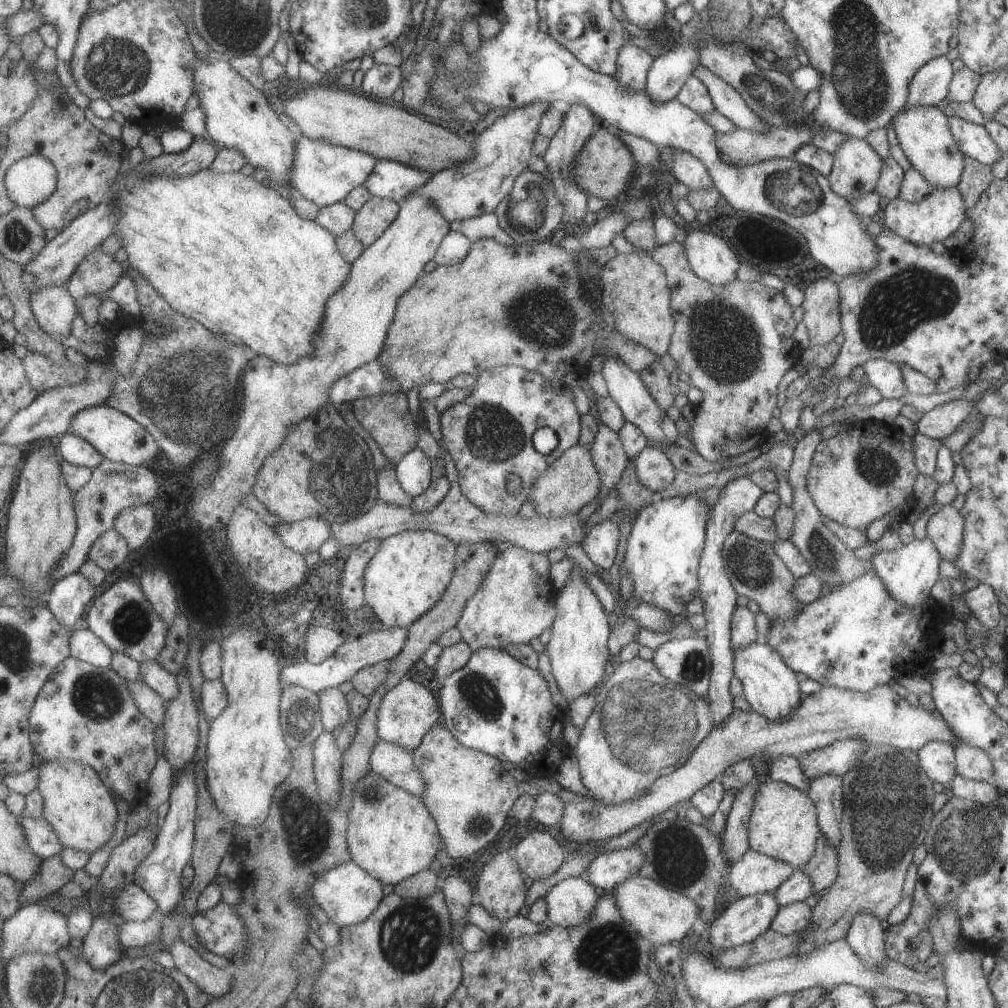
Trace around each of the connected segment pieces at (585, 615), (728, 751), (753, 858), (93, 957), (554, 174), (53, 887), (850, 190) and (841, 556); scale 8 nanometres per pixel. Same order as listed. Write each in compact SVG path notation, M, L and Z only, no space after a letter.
M576 564L570 571L570 579L557 590L555 606L557 616L546 644L551 674L561 696L569 704L577 696L593 694L604 680L607 660L607 636L611 630L607 616L595 594L585 586Z
M885 685L875 686L867 692L849 689L823 687L818 692L805 695L799 700L797 708L785 718L767 720L757 712L733 709L723 724L713 726L709 734L699 742L687 762L678 765L668 775L657 778L641 796L620 803L604 805L589 794L565 805L561 832L564 838L575 844L590 840L609 840L644 820L672 808L679 801L687 802L697 790L709 782L721 778L727 766L739 760L749 759L753 754L763 755L767 759L776 756L792 756L799 759L805 753L820 749L831 742L859 738L868 745L891 745L899 750L916 752L927 742L949 742L951 746L959 744L945 720L935 710L929 712L921 705L911 706L905 698Z
M749 849L729 867L729 886L739 897L773 892L793 870L786 862Z
M92 918L92 925L84 936L80 948L92 969L104 970L115 960L119 960L118 954L124 948L117 942L115 936L117 927L103 918Z
M573 104L569 110L563 114L563 122L559 130L550 138L549 145L543 154L542 159L546 164L546 175L551 179L554 186L556 200L563 207L560 218L563 229L569 233L573 228L577 228L583 222L589 222L590 214L587 211L587 194L578 189L572 178L572 168L576 162L576 154L582 149L584 142L592 135L597 128L595 116L591 110L587 110L583 104Z
M60 852L44 858L40 862L37 876L25 882L23 890L18 894L18 903L21 907L31 902L41 902L43 897L57 893L61 886L72 880L74 871L68 869L60 859Z
M847 137L837 148L826 180L833 194L857 200L877 185L882 160L864 139Z
M821 428L817 430L809 430L805 436L797 441L796 446L792 450L791 466L788 470L788 483L792 488L792 505L794 514L793 526L791 527L791 538L789 540L797 547L801 556L808 562L809 572L813 576L817 576L823 584L825 592L831 592L833 588L847 584L855 578L859 578L861 574L874 570L871 562L865 559L856 558L853 551L849 550L845 544L837 538L837 536L827 528L827 524L823 522L822 514L817 510L813 499L805 490L805 474L809 470L809 464L813 456L814 448L821 440Z

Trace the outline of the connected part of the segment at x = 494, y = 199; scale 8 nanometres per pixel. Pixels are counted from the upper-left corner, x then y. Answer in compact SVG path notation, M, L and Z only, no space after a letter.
M533 102L509 110L491 125L479 125L471 134L474 144L473 158L465 163L461 162L458 167L433 173L429 180L408 196L425 198L448 223L493 213L501 199L509 194L517 175L527 169L532 161L531 145L538 133L539 120L549 107L551 105L547 102Z

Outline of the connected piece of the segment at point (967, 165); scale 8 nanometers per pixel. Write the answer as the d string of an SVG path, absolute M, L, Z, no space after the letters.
M967 156L964 158L964 168L955 188L961 194L965 210L969 210L977 203L979 196L994 177L990 166L980 164Z

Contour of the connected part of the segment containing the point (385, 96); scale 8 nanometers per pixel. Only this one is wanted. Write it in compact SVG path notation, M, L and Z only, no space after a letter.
M374 63L363 74L363 82L360 92L367 97L373 96L379 100L391 100L391 94L399 87L401 81L399 67L379 65Z

